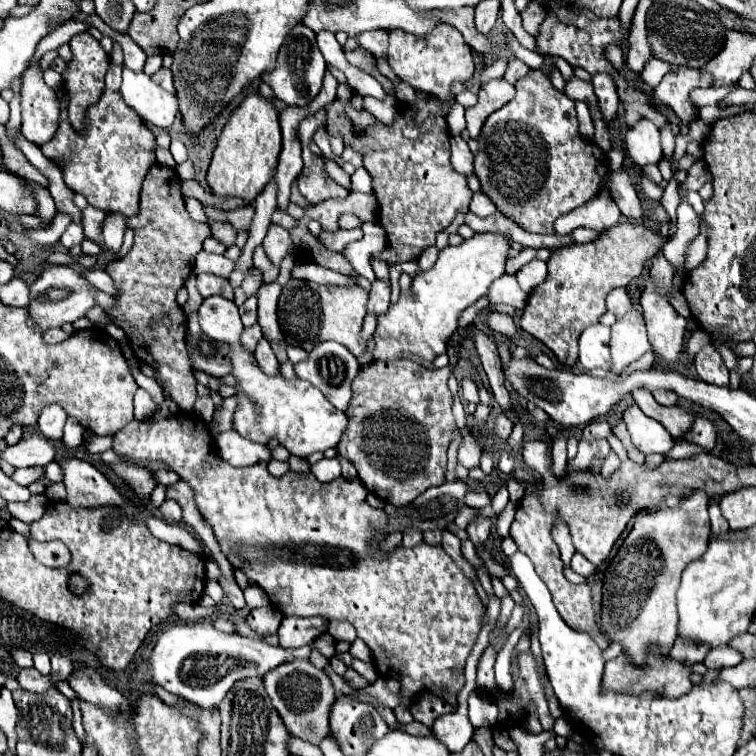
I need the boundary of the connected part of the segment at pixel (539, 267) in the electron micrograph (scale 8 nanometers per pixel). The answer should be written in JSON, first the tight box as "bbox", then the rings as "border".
{"bbox":[517,260,547,292],"border":[[[531,260],[527,266],[523,266],[517,274],[517,282],[519,282],[519,286],[525,290],[525,292],[529,292],[529,290],[533,290],[535,286],[539,286],[543,280],[545,280],[545,276],[547,276],[547,266],[545,266],[545,262],[541,262],[541,260]]]}

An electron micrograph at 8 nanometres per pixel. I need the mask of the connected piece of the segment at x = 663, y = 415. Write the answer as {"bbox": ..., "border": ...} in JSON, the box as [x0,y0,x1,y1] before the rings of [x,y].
{"bbox":[633,388,695,440],"border":[[[643,388],[633,390],[633,398],[635,398],[635,404],[649,418],[653,418],[665,426],[665,430],[673,436],[673,440],[679,440],[695,422],[695,414],[691,410],[685,410],[681,406],[671,406],[671,408],[661,406],[659,402],[655,402],[651,392],[647,392]]]}

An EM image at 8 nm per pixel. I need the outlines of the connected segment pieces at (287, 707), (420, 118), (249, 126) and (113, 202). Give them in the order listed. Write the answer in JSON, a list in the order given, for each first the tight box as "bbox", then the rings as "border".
[{"bbox":[263,660,335,746],"border":[[[309,660],[281,664],[263,676],[263,686],[289,734],[315,746],[329,734],[329,708],[335,700],[335,688],[323,670],[315,668]]]},{"bbox":[325,90,473,266],"border":[[[415,90],[415,102],[401,110],[391,126],[375,122],[369,130],[361,130],[361,134],[353,130],[341,100],[325,106],[327,132],[331,136],[341,134],[345,146],[363,154],[363,168],[373,180],[373,196],[379,204],[377,222],[387,234],[387,248],[371,254],[371,258],[381,258],[387,266],[419,260],[419,254],[435,244],[437,232],[451,224],[455,212],[469,210],[473,192],[467,186],[467,178],[455,172],[449,162],[451,150],[445,118],[453,104],[453,98],[441,102],[437,96]]]},{"bbox":[207,94,281,204],"border":[[[249,94],[241,106],[231,114],[227,126],[221,132],[217,148],[207,170],[207,184],[215,196],[241,198],[245,204],[253,204],[259,192],[273,178],[277,158],[281,152],[281,130],[275,106],[259,94]]]},{"bbox":[41,90,155,218],"border":[[[59,90],[61,102],[61,124],[51,142],[41,146],[47,158],[67,158],[63,168],[65,184],[87,198],[87,202],[105,212],[119,212],[127,218],[139,210],[139,192],[149,166],[155,160],[155,136],[143,124],[139,114],[131,110],[119,92],[105,90],[101,100],[87,108],[85,130],[81,134],[73,132],[67,122],[67,102]]]}]

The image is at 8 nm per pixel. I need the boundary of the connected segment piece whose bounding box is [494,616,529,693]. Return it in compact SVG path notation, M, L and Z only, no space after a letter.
M524 616L519 626L509 635L503 650L497 654L494 665L495 679L498 688L502 692L508 693L513 689L512 677L510 675L512 653L527 627L529 627L529 621L528 618Z

